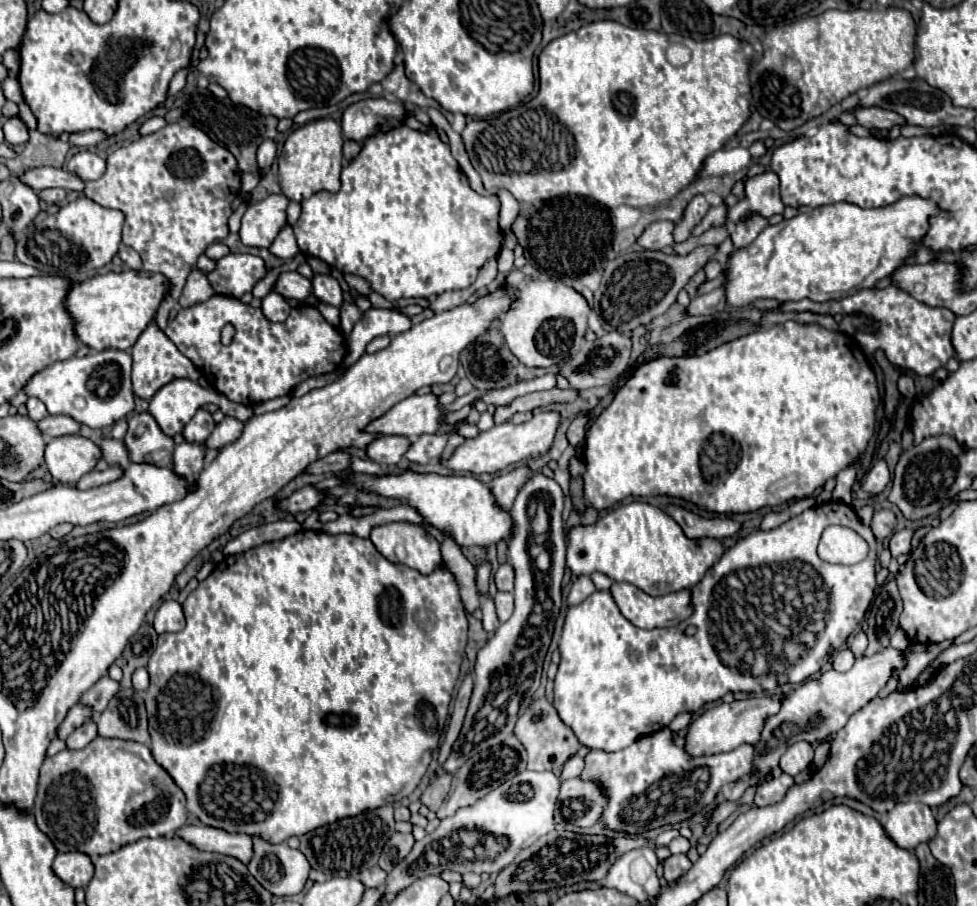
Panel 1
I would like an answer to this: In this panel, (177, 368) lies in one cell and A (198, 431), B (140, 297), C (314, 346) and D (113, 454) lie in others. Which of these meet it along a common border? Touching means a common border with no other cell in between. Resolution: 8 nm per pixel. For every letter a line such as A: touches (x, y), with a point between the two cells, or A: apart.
A: apart
B: touches (140, 334)
C: touches (181, 353)
D: apart

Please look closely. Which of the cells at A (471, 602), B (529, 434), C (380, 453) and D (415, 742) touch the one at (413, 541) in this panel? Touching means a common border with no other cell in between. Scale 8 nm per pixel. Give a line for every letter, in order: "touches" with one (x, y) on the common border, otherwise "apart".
A: touches (440, 553)
B: apart
C: apart
D: touches (400, 562)

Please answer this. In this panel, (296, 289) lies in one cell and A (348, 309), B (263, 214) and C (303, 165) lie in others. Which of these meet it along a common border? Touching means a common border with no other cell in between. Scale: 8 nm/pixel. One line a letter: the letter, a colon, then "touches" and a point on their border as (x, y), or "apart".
A: apart
B: apart
C: apart

